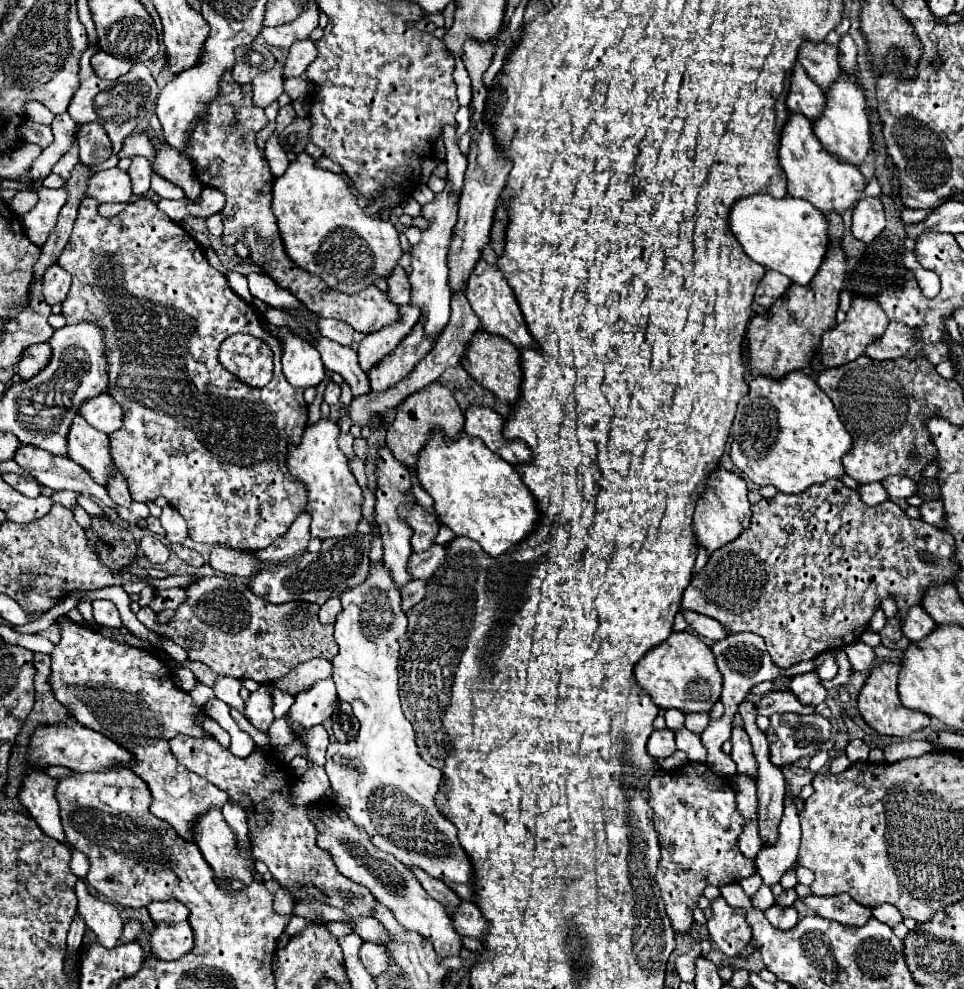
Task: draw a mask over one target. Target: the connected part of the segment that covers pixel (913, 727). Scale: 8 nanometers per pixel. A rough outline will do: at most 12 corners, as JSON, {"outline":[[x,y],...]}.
{"outline":[[898,663],[866,679],[858,709],[882,735],[910,737],[930,717],[898,697]]}

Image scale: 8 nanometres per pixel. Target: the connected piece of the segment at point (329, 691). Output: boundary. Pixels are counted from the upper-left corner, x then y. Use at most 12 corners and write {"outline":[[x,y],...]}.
{"outline":[[332,678],[296,695],[290,715],[300,727],[332,717],[338,695]]}

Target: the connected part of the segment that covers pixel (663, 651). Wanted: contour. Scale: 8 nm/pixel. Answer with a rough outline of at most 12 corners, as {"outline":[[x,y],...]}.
{"outline":[[674,631],[636,663],[660,711],[710,713],[722,691],[710,647]]}

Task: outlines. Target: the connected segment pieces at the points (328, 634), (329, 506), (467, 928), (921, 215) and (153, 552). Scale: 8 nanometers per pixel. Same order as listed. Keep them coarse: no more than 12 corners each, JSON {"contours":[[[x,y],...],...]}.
{"contours":[[[204,577],[168,625],[140,621],[220,675],[270,685],[332,659],[320,607]],[[330,417],[290,445],[312,537],[356,531],[362,489]],[[474,903],[452,913],[460,935],[484,939],[488,921]],[[904,209],[904,223],[924,221],[932,211],[926,209]],[[146,535],[140,549],[154,563],[168,561],[170,549],[156,535]]]}

